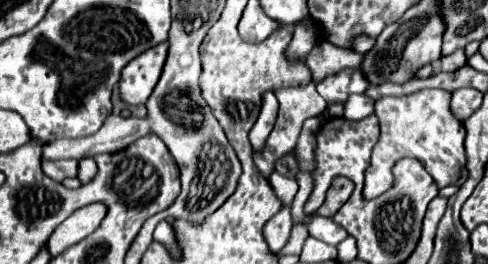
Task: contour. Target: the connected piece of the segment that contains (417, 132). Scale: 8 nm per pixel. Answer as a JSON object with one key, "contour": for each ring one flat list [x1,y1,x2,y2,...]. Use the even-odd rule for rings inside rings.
{"contour":[[432,88,408,96,390,96,376,102,376,112,382,126,382,136,372,152,372,162,366,172,364,198,374,200,382,196,394,182,392,168,402,158,416,158,430,172,438,188,448,184,464,184,468,178,464,154,464,126,450,112,450,92]]}

